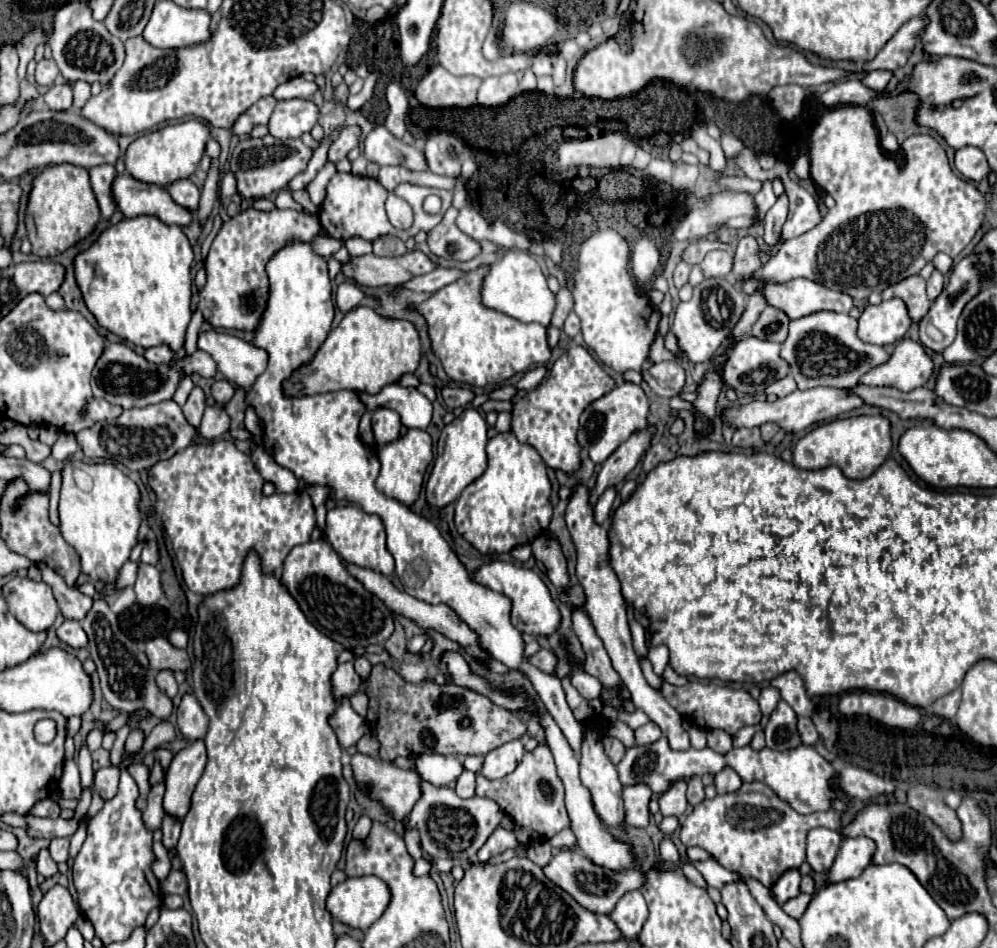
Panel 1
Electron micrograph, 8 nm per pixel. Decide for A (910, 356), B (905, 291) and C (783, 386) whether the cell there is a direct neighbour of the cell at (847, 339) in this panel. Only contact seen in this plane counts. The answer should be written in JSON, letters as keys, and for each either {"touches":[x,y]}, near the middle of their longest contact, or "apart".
{"A":{"touches":[872,367]},"B":"apart","C":{"touches":[794,381]}}

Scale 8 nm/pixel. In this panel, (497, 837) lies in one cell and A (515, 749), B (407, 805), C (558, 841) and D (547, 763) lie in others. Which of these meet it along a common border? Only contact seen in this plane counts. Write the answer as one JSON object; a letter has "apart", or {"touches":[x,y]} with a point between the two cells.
{"A":"apart","B":"apart","C":"apart","D":{"touches":[515,836]}}

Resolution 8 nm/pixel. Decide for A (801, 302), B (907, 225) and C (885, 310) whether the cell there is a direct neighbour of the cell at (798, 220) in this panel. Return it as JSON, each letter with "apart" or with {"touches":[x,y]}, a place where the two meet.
{"A":"apart","B":{"touches":[812,228]},"C":"apart"}

